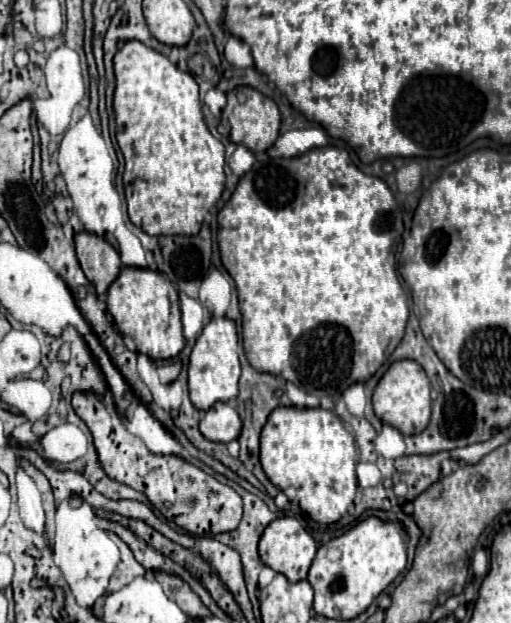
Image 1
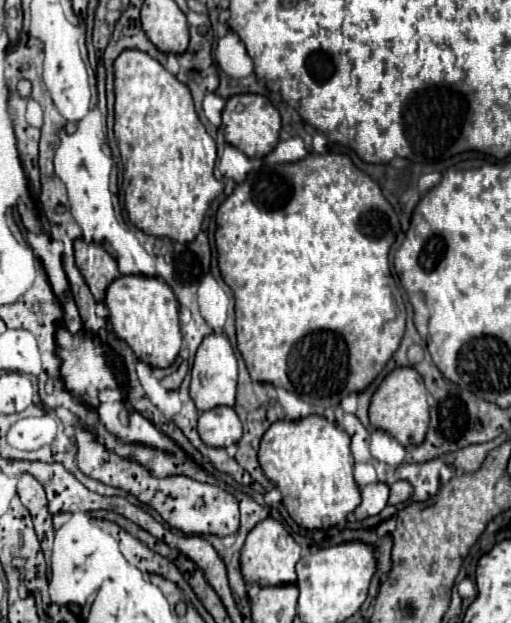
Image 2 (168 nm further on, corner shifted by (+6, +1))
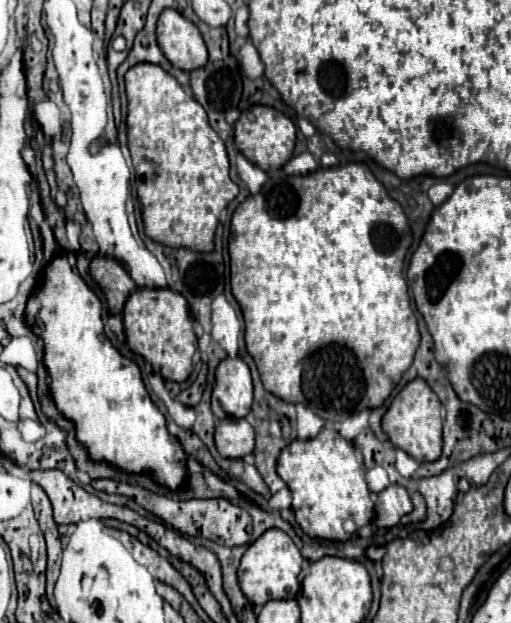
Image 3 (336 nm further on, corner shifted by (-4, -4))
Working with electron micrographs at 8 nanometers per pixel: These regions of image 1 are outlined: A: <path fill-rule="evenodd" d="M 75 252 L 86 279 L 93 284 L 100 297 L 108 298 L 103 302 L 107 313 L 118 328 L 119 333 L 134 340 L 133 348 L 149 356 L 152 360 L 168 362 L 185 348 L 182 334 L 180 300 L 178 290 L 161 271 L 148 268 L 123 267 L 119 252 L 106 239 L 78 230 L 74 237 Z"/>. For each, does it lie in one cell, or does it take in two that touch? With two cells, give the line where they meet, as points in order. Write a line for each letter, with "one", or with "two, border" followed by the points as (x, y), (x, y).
A: two, border (122, 266), (119, 274), (107, 288), (105, 296)

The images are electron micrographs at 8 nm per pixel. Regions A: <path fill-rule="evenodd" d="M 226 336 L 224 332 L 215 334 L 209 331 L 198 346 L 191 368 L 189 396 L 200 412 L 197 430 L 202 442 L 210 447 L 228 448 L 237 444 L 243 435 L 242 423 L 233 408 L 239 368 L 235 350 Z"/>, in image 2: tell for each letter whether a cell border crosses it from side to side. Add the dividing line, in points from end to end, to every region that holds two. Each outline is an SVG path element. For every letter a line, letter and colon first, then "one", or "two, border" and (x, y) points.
A: two, border (232, 407), (218, 405), (203, 410), (200, 413)

